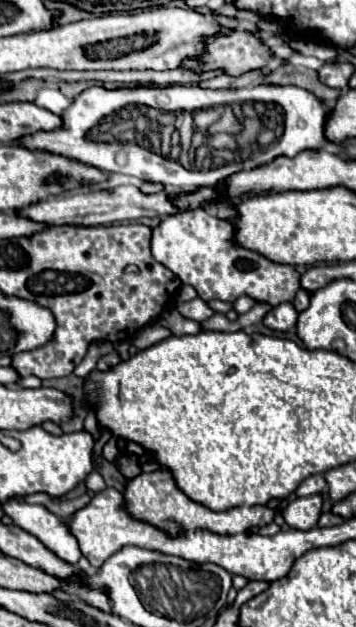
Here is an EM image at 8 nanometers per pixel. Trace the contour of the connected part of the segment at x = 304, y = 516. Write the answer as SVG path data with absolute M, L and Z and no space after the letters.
M291 493L288 501L293 502L289 502L285 508L281 508L281 516L285 518L285 522L291 528L309 530L311 526L317 524L321 508L323 508L323 496L321 494L297 498L295 493Z

